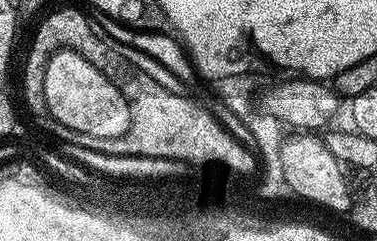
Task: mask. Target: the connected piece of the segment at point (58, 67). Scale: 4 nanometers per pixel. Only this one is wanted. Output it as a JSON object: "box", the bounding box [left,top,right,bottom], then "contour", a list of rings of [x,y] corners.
{"box":[44,49,129,138],"contour":[[[58,49],[47,60],[44,79],[46,112],[53,119],[73,131],[98,135],[100,138],[123,136],[129,131],[129,103],[117,87],[93,63],[71,49]]]}

